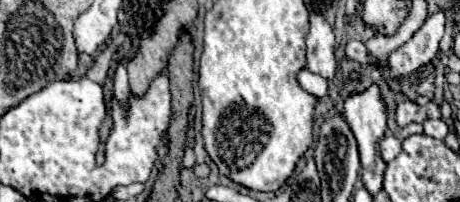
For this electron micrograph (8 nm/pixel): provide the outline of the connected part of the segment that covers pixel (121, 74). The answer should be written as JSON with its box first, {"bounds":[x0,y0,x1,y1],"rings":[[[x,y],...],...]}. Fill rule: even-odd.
{"bounds":[113,61,129,105],"rings":[[[119,61],[115,65],[115,73],[113,73],[113,85],[115,85],[115,97],[125,105],[127,97],[129,97],[129,83],[127,83],[127,71],[123,61]]]}

